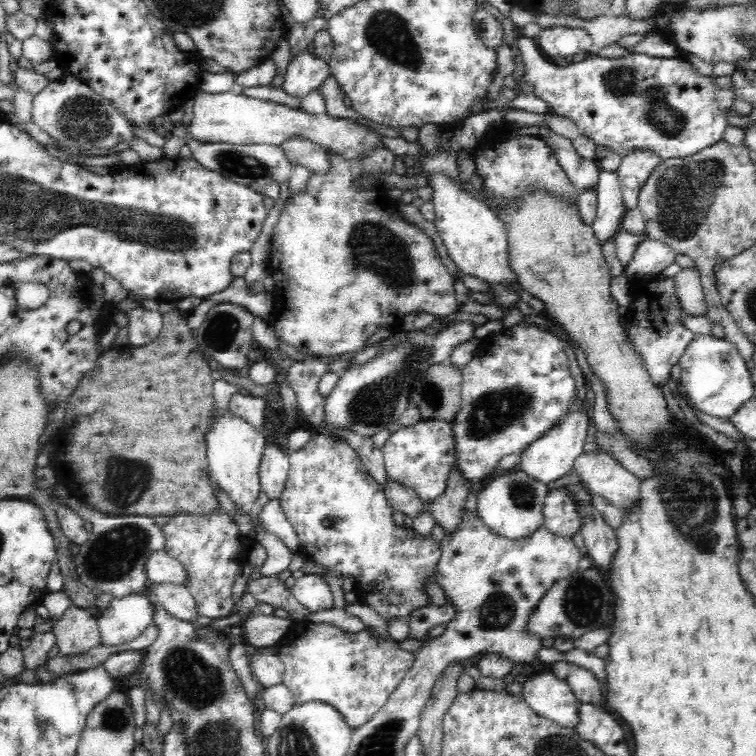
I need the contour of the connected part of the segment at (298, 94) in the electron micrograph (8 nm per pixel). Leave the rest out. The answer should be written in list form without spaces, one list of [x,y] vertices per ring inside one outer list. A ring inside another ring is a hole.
[[[306,51],[291,58],[281,89],[291,97],[298,98],[300,102],[330,75],[328,63]]]

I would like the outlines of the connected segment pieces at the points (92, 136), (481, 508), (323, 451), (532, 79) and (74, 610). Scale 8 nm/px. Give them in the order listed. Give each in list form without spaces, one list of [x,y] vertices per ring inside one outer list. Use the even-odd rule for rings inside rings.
[[[67,72],[59,79],[51,80],[42,92],[33,95],[30,107],[31,122],[70,148],[83,151],[114,148],[119,142],[128,141],[134,136],[128,121],[118,114],[110,101],[94,93],[88,85]]]
[[[522,471],[498,476],[490,480],[482,492],[477,491],[478,516],[496,535],[520,540],[544,525],[544,504],[548,491],[548,486]]]
[[[314,432],[308,444],[288,458],[289,475],[279,504],[309,558],[332,570],[332,573],[340,572],[346,578],[352,576],[354,590],[358,590],[358,600],[372,606],[385,620],[408,619],[411,611],[426,607],[428,600],[424,594],[424,578],[434,576],[441,548],[430,535],[424,540],[416,540],[413,529],[406,532],[405,527],[394,526],[393,509],[388,505],[384,487],[370,476],[356,450],[343,440]]]
[[[540,51],[540,62],[524,64],[524,80],[534,88],[530,94],[545,100],[550,112],[574,121],[582,136],[591,138],[598,146],[605,146],[608,152],[622,157],[637,149],[648,149],[663,161],[687,157],[720,142],[728,128],[728,116],[733,112],[735,98],[738,97],[734,90],[720,87],[714,78],[701,75],[682,55],[665,58],[635,52],[620,58],[602,58],[592,54],[580,62],[561,66],[552,63]]]
[[[70,605],[53,627],[60,656],[76,658],[101,644],[98,621],[82,607]]]

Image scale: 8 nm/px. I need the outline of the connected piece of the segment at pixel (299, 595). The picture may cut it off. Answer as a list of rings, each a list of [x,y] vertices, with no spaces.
[[[302,574],[296,578],[291,591],[298,603],[306,607],[308,612],[335,608],[330,585],[323,576]]]

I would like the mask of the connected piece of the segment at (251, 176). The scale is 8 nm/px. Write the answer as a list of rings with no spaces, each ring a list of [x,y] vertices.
[[[190,136],[185,139],[185,145],[192,151],[193,158],[196,159],[203,168],[210,169],[211,172],[219,173],[222,177],[241,185],[252,186],[252,184],[259,184],[266,188],[266,186],[270,186],[270,184],[277,184],[277,186],[284,189],[286,182],[294,176],[294,163],[285,155],[283,148],[278,147],[278,145],[204,144]]]

